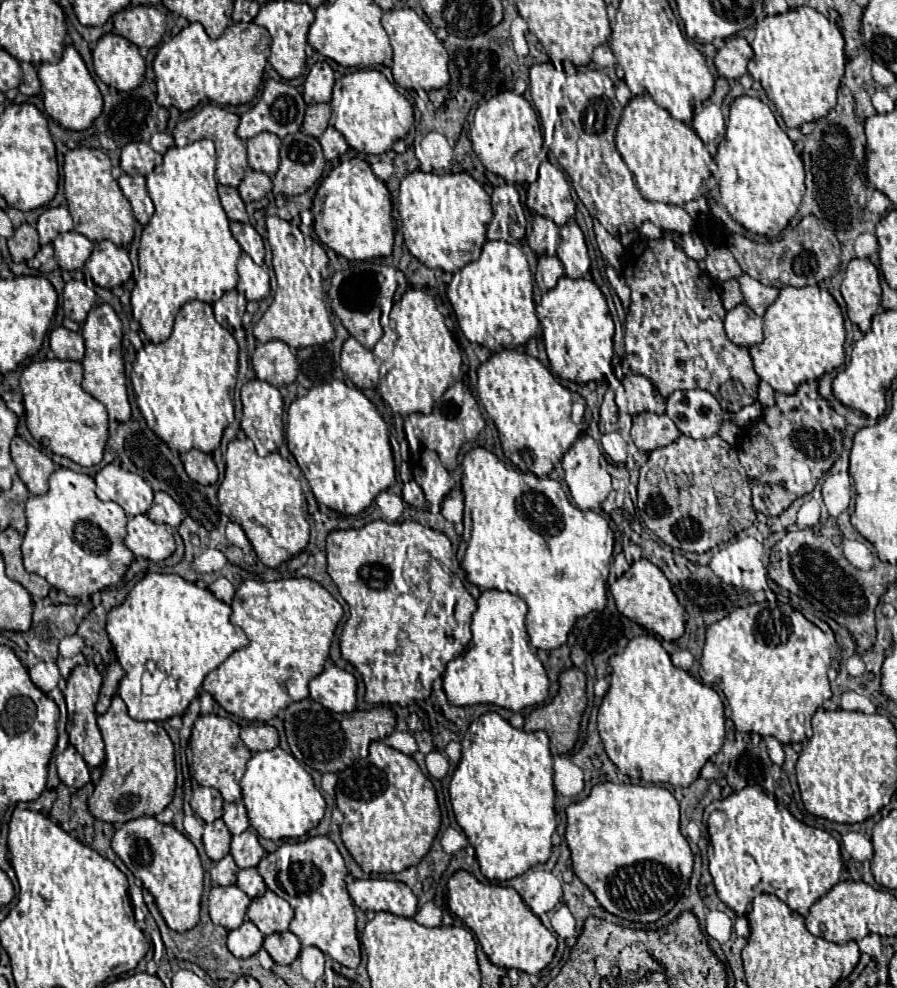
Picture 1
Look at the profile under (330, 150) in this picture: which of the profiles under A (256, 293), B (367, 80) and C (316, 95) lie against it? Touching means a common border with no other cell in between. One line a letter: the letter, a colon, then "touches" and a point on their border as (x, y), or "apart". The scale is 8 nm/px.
A: apart
B: touches (340, 133)
C: apart

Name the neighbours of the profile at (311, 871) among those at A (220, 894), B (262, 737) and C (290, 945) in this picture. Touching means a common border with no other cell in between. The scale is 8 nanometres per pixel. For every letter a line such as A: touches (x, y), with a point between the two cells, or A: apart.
A: apart
B: apart
C: touches (296, 937)

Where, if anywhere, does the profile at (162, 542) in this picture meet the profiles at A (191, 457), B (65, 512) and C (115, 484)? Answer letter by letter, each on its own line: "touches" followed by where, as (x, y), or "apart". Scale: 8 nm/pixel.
A: apart
B: touches (124, 538)
C: touches (136, 515)

